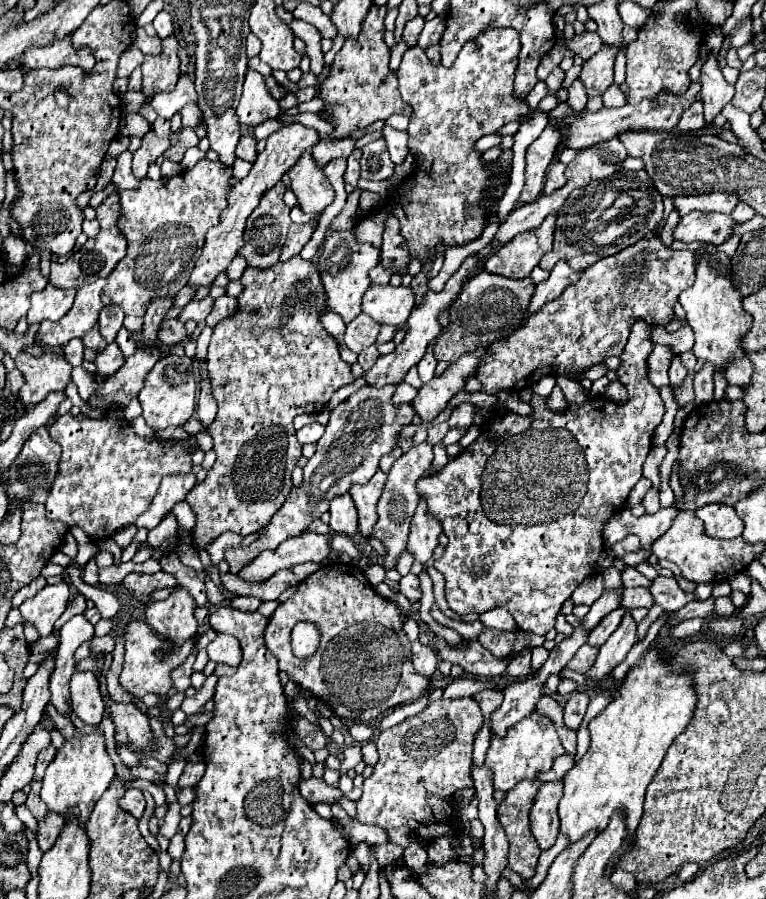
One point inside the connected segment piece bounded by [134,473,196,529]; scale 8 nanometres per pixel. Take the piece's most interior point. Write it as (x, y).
(174, 489)

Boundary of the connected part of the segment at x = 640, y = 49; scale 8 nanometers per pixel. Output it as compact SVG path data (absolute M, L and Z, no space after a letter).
M654 13L646 19L646 23L638 31L638 39L628 45L628 63L626 63L626 83L628 83L628 103L640 103L642 99L654 101L658 93L666 91L672 95L680 95L688 89L690 67L698 61L700 45L704 43L704 35L700 35L700 27L692 21L678 21L674 15Z

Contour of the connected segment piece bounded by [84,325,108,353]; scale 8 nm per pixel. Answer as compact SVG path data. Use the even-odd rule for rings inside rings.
M94 325L86 335L84 335L84 345L86 347L90 347L90 349L94 349L94 351L104 351L106 349L106 339L100 335L100 331L98 331L98 325Z

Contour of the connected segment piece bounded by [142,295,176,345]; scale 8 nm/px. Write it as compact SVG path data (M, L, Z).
M174 295L152 299L152 303L148 305L148 311L144 315L144 329L142 329L144 341L142 341L142 345L152 345L156 341L156 331L158 331L162 319L166 317L168 309L174 305L174 299L176 299Z

